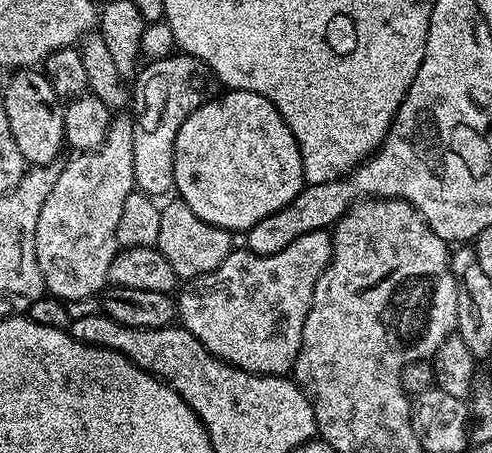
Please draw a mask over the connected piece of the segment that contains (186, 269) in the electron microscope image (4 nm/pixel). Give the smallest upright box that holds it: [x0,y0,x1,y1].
[155,198,234,282]

